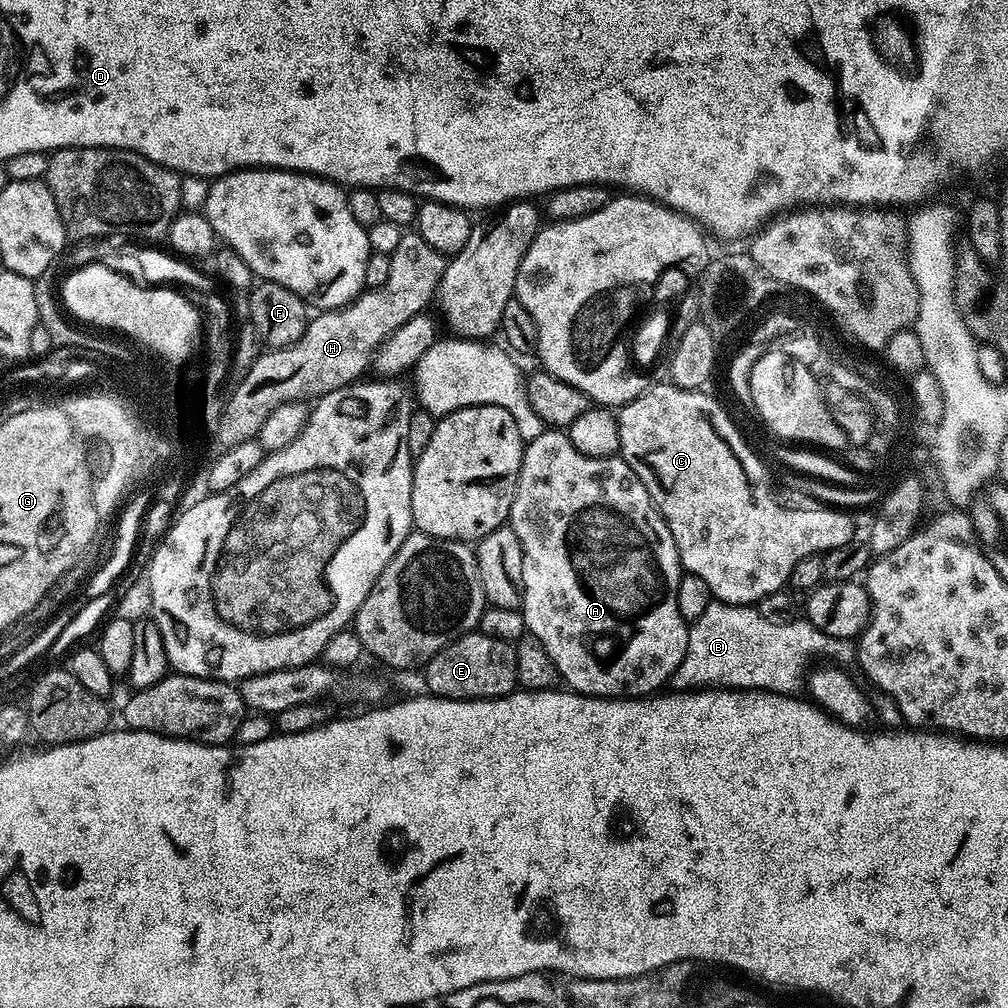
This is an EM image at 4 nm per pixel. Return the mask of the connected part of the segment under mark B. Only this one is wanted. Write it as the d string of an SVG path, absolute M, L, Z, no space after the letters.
M713 602L706 606L702 618L691 621L686 654L670 684L676 690L703 690L711 686L792 694L803 680L805 683L808 663L831 648L831 638L807 619L797 618L792 624L777 626L762 618L759 607Z

